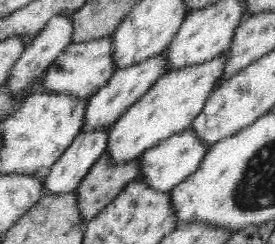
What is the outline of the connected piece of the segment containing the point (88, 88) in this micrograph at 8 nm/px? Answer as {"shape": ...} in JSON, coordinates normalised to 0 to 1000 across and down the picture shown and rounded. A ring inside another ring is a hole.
{"shape":[[[407,148],[371,152],[364,164],[335,164],[284,180],[247,180],[164,295],[153,369],[185,377],[185,389],[269,393],[324,402],[364,357],[400,332],[400,316],[425,287],[404,258]]]}

